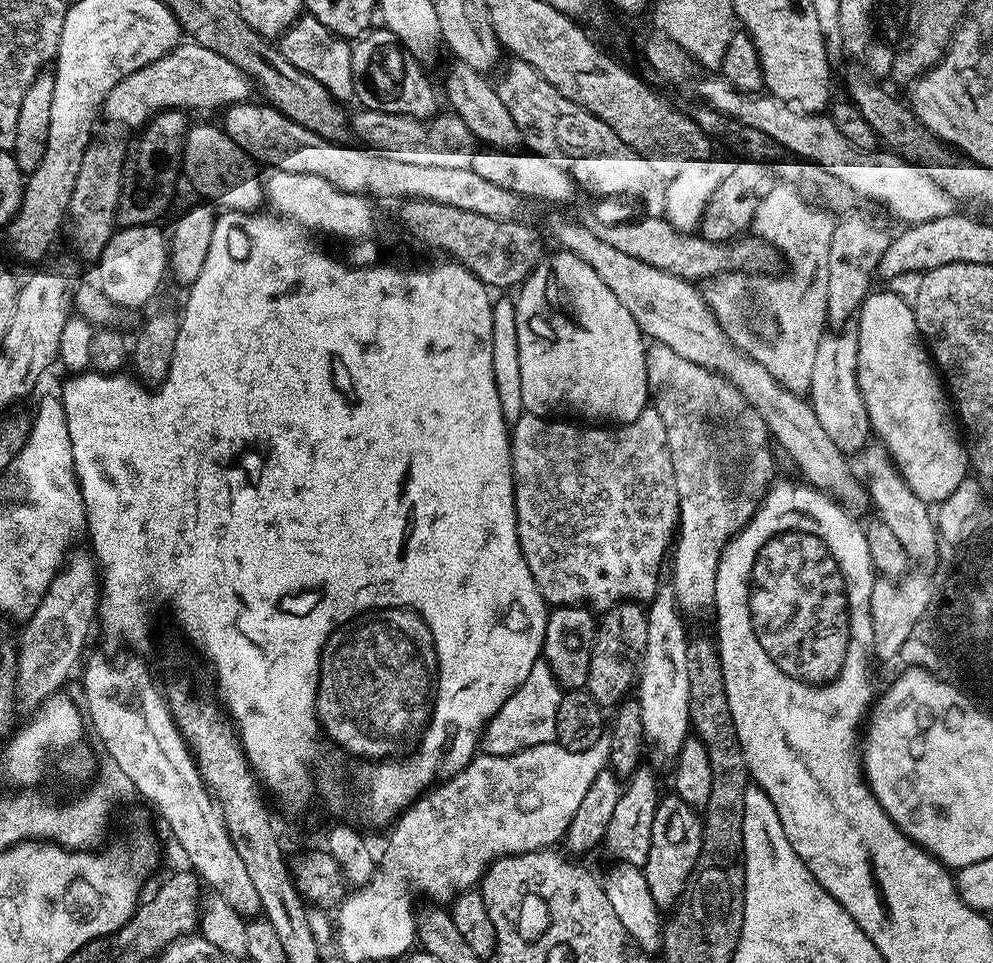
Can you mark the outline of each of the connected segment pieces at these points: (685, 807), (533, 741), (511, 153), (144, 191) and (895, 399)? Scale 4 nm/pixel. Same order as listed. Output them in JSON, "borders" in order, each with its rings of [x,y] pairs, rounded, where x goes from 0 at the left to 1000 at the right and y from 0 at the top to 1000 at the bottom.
{"borders":[[[[680,825],[666,826],[659,845],[659,862],[655,866],[655,887],[647,899],[651,920],[655,920],[655,933],[659,933],[662,943],[676,945],[685,938],[707,883],[708,865],[707,847],[702,840]]],[[[547,685],[541,686],[530,708],[498,739],[497,746],[491,748],[484,761],[482,780],[491,785],[512,785],[534,774],[557,772],[561,762],[561,733],[567,720],[552,690]]],[[[487,152],[475,162],[475,175],[488,189],[494,189],[505,197],[514,197],[514,201],[522,201],[536,210],[546,207],[554,212],[572,212],[582,200],[582,192],[571,174],[552,162],[543,162],[535,156]]],[[[170,112],[167,116],[161,116],[158,120],[154,120],[144,133],[136,138],[137,141],[133,145],[133,151],[130,148],[127,154],[127,161],[125,163],[125,184],[123,185],[123,193],[121,194],[121,205],[119,206],[119,214],[117,215],[117,231],[121,237],[134,237],[135,235],[143,235],[144,233],[157,233],[160,229],[160,224],[168,218],[173,212],[173,202],[177,199],[177,183],[179,187],[179,180],[183,174],[183,167],[185,164],[185,144],[189,142],[189,134],[191,132],[191,125],[188,125],[186,117],[180,112]]],[[[875,302],[874,308],[870,310],[870,316],[864,325],[864,333],[866,332],[866,341],[864,340],[864,344],[862,345],[862,354],[864,355],[864,401],[868,405],[868,413],[872,417],[872,426],[878,439],[881,456],[885,460],[890,461],[892,467],[898,472],[898,478],[901,480],[904,489],[908,492],[908,496],[912,496],[912,505],[916,505],[916,509],[920,509],[920,513],[924,513],[924,517],[932,519],[935,524],[943,525],[948,520],[957,516],[957,513],[960,513],[961,509],[964,508],[965,503],[977,494],[975,467],[972,458],[969,456],[968,445],[965,443],[965,433],[961,427],[960,416],[953,406],[953,400],[922,337],[922,326],[919,317],[915,313],[913,316],[902,303],[882,302]]]]}

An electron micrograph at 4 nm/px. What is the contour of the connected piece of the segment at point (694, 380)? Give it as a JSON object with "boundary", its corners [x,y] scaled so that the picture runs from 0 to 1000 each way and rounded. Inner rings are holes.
{"boundary":[[[660,355],[652,358],[651,388],[656,423],[661,424],[663,430],[667,430],[667,438],[671,438],[671,455],[675,463],[675,476],[679,480],[679,501],[683,505],[685,542],[683,556],[679,561],[681,579],[675,584],[679,596],[675,605],[681,613],[681,624],[690,637],[705,636],[708,631],[718,630],[723,584],[730,567],[755,543],[757,535],[765,526],[769,512],[779,502],[779,457],[769,435],[728,390],[712,386],[699,376],[679,368],[675,359]]]}

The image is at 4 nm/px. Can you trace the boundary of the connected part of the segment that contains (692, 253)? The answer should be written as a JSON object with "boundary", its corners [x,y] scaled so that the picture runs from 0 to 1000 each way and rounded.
{"boundary":[[[650,223],[649,228],[628,228],[625,233],[607,233],[600,224],[587,225],[586,231],[606,251],[626,260],[626,264],[634,264],[634,268],[642,268],[642,272],[651,272],[651,276],[659,276],[663,280],[671,280],[675,285],[685,287],[688,291],[713,293],[730,285],[746,285],[745,282],[777,282],[782,281],[781,273],[788,267],[777,254],[764,247],[742,247],[731,253],[720,253],[708,249],[704,243],[681,241],[668,224]]]}

